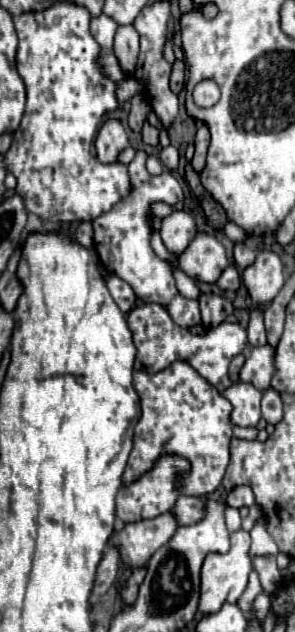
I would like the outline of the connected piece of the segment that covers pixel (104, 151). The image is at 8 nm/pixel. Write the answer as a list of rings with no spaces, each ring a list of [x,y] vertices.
[[[106,120],[96,138],[96,152],[98,160],[102,162],[116,162],[118,154],[128,146],[128,134],[120,120]]]

